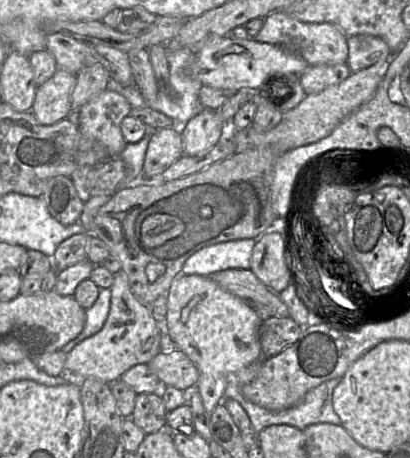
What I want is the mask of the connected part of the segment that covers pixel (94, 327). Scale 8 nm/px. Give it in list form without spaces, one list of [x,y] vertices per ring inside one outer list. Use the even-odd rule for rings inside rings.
[[[101,288],[96,302],[86,310],[86,321],[80,334],[61,348],[63,352],[69,353],[81,341],[99,332],[105,324],[109,315],[111,304],[111,289]]]

